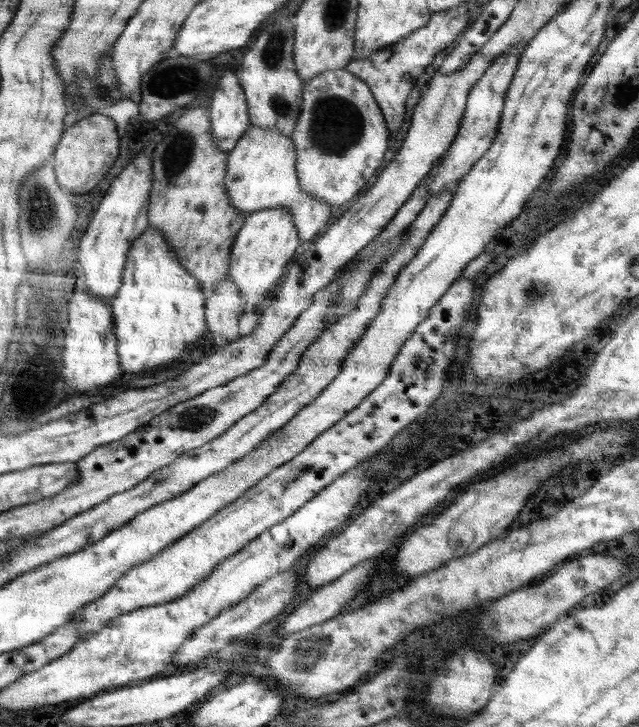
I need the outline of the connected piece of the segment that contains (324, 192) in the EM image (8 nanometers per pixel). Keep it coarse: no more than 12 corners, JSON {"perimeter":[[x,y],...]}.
{"perimeter":[[366,82],[303,84],[300,190],[346,207],[388,150]]}

